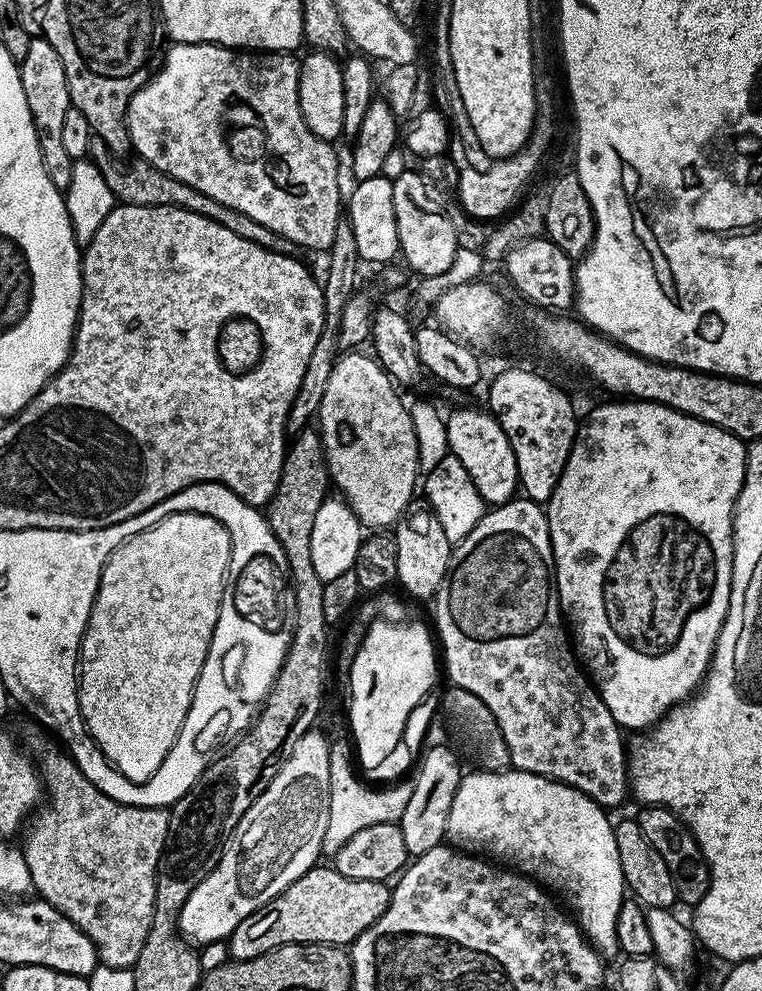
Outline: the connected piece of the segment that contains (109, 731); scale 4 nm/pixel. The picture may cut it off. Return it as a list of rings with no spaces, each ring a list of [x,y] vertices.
[[[168,508],[168,512],[164,512],[164,515],[167,517],[166,519],[126,538],[126,542],[122,542],[122,546],[118,546],[118,550],[114,550],[114,554],[110,554],[110,558],[102,570],[102,578],[92,603],[88,625],[80,643],[80,659],[78,661],[78,691],[83,722],[88,727],[89,734],[100,741],[100,751],[107,756],[108,761],[122,775],[130,778],[136,784],[149,780],[154,774],[154,770],[158,770],[158,766],[162,766],[164,759],[170,755],[173,748],[177,747],[180,729],[189,719],[192,711],[192,697],[197,691],[200,671],[206,662],[206,654],[210,650],[210,642],[218,622],[220,604],[226,595],[228,563],[232,557],[232,543],[226,526],[222,526],[222,522],[218,522],[212,516],[204,516],[204,508]]]

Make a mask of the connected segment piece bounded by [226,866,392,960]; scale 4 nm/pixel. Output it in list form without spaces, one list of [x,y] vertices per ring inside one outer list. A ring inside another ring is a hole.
[[[335,866],[311,868],[298,882],[290,882],[265,908],[238,922],[228,937],[228,954],[234,960],[258,958],[258,954],[287,944],[339,944],[351,945],[353,940],[390,906],[392,888],[383,880],[346,878]]]

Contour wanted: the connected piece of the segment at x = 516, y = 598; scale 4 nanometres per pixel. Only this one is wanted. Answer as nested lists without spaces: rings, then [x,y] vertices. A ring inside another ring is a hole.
[[[516,496],[504,504],[495,505],[485,511],[484,517],[462,538],[452,549],[449,559],[447,576],[436,591],[434,604],[436,604],[436,628],[439,647],[442,649],[442,664],[448,667],[448,676],[453,685],[468,690],[475,697],[486,704],[490,714],[493,715],[499,728],[499,737],[508,747],[511,767],[518,772],[529,772],[557,780],[576,788],[586,794],[595,804],[605,810],[613,810],[627,797],[630,792],[630,777],[628,774],[628,757],[626,755],[626,740],[623,740],[622,729],[610,714],[606,702],[602,702],[600,693],[596,691],[591,679],[582,671],[578,663],[577,653],[570,643],[569,633],[566,631],[566,620],[562,615],[560,595],[556,593],[554,569],[556,563],[552,557],[552,539],[548,529],[548,513],[539,501],[531,500],[525,496]]]

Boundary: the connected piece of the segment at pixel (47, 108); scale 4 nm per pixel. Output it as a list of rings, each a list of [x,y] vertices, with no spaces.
[[[33,38],[30,48],[26,50],[26,58],[19,61],[18,67],[22,90],[26,90],[26,102],[30,106],[32,124],[36,127],[44,169],[56,188],[66,189],[70,186],[72,159],[62,147],[62,125],[66,119],[66,110],[72,107],[72,99],[68,93],[62,58],[58,58],[58,50],[54,50],[54,46],[50,46],[48,40]]]

